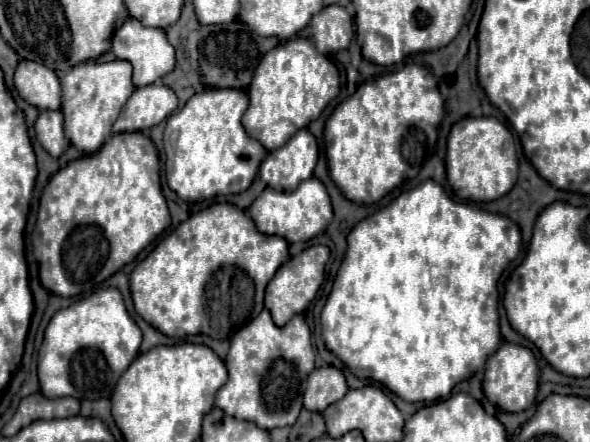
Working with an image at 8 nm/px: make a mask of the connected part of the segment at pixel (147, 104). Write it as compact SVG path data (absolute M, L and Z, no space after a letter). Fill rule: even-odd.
M153 83L147 87L139 87L121 109L119 119L113 123L113 131L147 131L153 125L161 123L175 107L177 97L167 85Z

